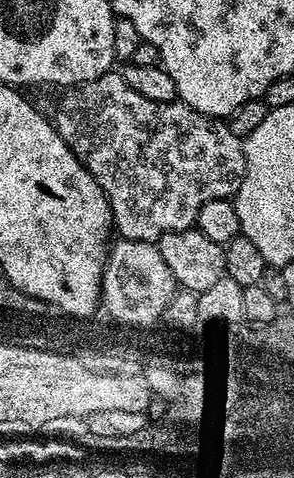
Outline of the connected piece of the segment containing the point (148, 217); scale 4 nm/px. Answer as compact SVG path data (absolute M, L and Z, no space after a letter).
M114 69L107 71L105 75L96 77L92 81L75 83L74 86L65 88L61 95L62 100L59 101L54 115L52 114L53 125L57 129L60 138L70 146L74 156L90 170L94 180L102 186L102 192L105 193L106 200L110 202L113 226L121 238L140 241L141 243L154 243L162 235L191 230L198 222L200 209L208 200L230 199L236 194L238 186L244 181L246 176L246 145L243 140L236 137L236 133L232 133L229 122L219 121L209 115L202 115L183 102L175 105L174 103L148 101L148 97L140 97L140 93L136 93L136 89L131 89L128 81L124 81L121 73Z

